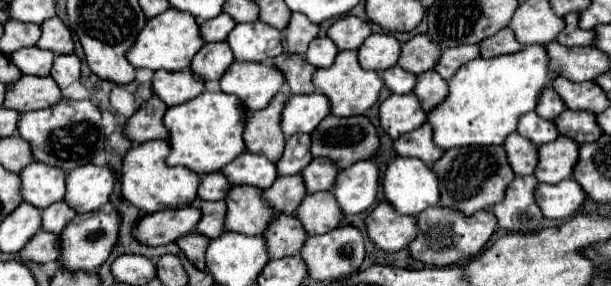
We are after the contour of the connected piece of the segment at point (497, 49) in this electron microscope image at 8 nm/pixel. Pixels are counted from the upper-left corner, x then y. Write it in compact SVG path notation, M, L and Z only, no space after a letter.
M505 27L499 33L495 33L493 37L487 37L487 41L481 41L479 49L481 49L481 57L487 59L487 57L507 55L507 53L517 53L523 49L523 45L517 43L511 29Z

